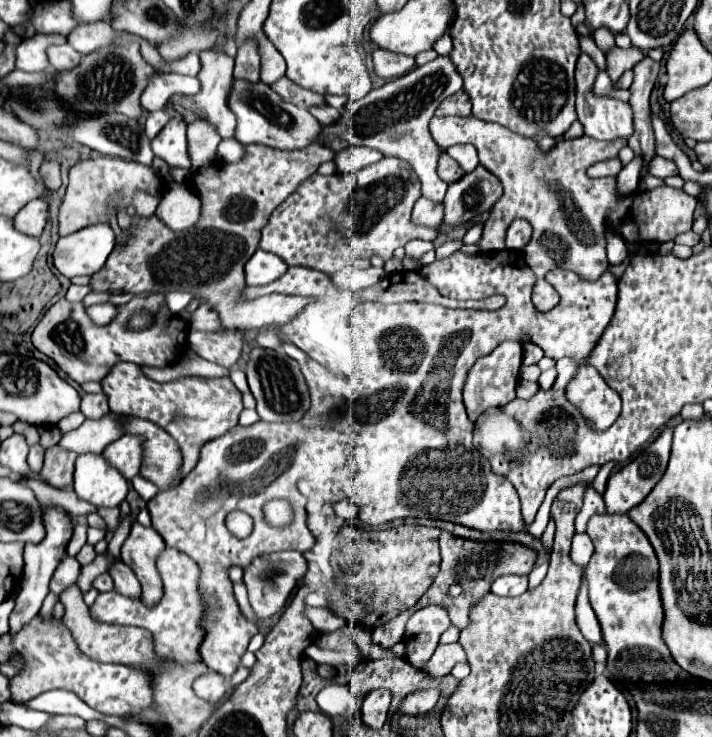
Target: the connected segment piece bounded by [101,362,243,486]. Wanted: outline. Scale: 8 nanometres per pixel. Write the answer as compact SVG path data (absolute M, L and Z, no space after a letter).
M119 362L103 380L103 392L109 400L109 408L115 414L131 414L137 418L151 420L169 432L181 448L183 466L173 486L181 484L181 480L195 468L199 448L211 438L223 436L229 428L239 424L239 414L243 410L241 392L229 378L179 378L173 382L159 384L147 378L141 366L133 362Z

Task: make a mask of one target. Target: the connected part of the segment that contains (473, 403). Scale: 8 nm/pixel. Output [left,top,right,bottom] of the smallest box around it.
[463,340,523,422]

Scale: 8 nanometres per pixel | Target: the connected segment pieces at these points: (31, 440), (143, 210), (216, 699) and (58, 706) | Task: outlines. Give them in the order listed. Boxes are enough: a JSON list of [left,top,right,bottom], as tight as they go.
[[13,422,39,446],[133,194,157,218],[193,672,227,704],[24,688,105,720]]

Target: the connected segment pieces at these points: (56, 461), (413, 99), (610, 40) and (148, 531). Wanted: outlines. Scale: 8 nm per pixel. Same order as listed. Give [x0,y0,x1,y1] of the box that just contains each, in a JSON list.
[[39,446,77,488],[315,56,463,204],[593,28,615,54],[121,522,165,606]]

